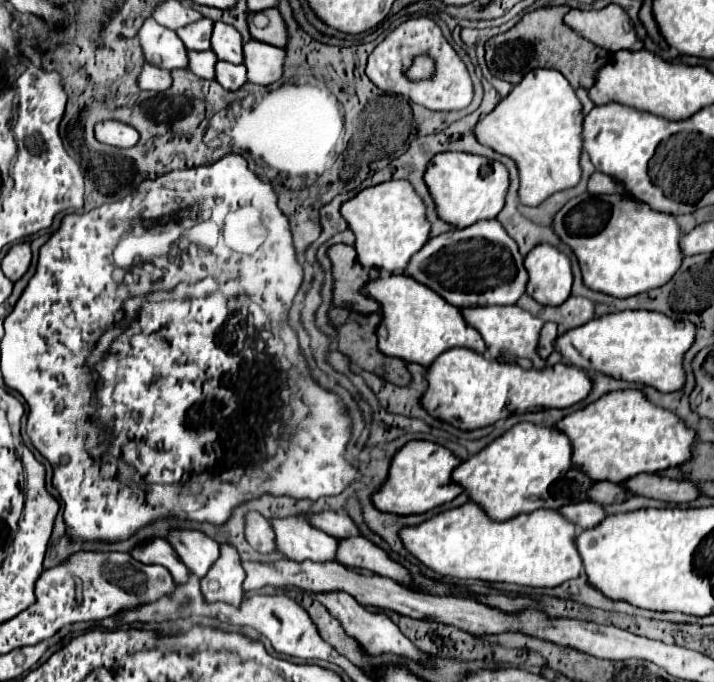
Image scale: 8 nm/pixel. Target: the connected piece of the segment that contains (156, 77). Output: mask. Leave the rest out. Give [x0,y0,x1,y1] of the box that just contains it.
[139,63,173,91]

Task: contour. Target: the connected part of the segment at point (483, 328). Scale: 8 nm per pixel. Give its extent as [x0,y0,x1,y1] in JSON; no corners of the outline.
[461,305,545,369]

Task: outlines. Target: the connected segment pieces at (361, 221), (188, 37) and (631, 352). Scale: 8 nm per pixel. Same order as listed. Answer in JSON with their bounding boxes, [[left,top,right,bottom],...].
[[341,181,431,273],[177,19,211,51],[555,311,697,391]]

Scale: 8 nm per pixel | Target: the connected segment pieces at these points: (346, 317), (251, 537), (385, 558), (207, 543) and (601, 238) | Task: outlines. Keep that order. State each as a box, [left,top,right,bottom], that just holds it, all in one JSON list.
[[329,307,411,387],[245,513,277,553],[337,537,415,587],[169,531,221,579],[553,195,685,297]]

